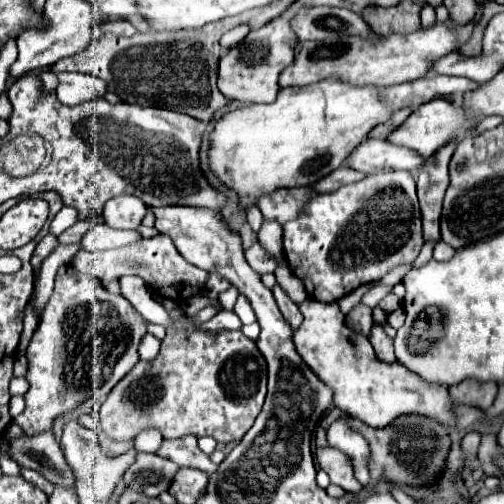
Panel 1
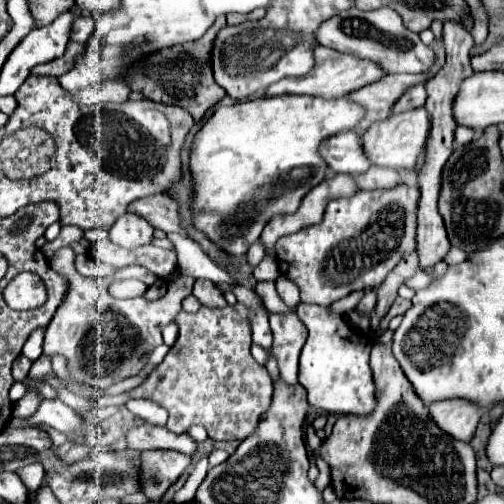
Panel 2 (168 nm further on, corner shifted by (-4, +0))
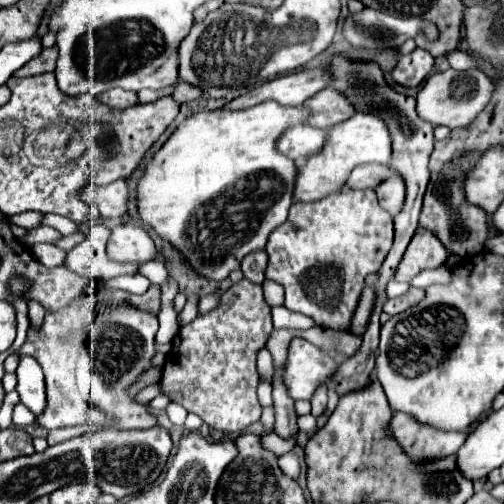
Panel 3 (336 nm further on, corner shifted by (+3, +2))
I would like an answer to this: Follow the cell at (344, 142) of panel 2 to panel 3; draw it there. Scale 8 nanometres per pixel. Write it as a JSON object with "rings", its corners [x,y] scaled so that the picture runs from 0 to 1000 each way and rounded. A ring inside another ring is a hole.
{"rings":[[[611,248],[575,252],[571,260],[563,260],[563,268],[556,268],[556,284],[548,284],[548,296],[563,308],[575,308],[579,319],[603,323],[603,315],[611,315],[643,288],[643,276],[647,260],[639,256]]]}

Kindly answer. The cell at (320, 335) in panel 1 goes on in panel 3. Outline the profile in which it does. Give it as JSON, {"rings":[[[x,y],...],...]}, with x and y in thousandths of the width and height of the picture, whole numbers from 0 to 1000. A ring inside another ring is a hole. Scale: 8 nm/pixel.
{"rings":[[[579,673],[563,720],[563,764],[579,792],[615,792],[635,760],[651,760],[667,716],[607,673]]]}

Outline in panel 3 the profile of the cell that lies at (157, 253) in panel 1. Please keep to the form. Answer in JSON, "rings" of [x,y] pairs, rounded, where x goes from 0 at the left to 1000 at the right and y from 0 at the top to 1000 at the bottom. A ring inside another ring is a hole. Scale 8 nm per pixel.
{"rings":[[[183,442],[171,474],[131,502],[127,526],[171,554],[218,554],[242,542],[274,542],[278,526],[242,526],[214,514],[206,458],[214,458],[214,450]]]}

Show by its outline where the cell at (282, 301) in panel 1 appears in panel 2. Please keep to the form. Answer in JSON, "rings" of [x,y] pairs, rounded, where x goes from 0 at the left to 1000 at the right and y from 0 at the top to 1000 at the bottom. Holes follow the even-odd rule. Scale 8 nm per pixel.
{"rings":[[[585,613],[569,621],[538,621],[534,641],[542,657],[542,696],[554,720],[554,740],[562,756],[585,760],[589,716],[609,673],[609,649],[601,645],[601,637],[593,637]]]}

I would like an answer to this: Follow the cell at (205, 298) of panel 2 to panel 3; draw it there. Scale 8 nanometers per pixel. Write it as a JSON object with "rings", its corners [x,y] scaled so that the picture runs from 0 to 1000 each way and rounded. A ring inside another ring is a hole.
{"rings":[[[373,589],[373,601],[369,601],[369,609],[365,609],[365,617],[353,625],[353,645],[357,649],[365,649],[365,645],[373,645],[381,633],[389,633],[389,625],[393,625],[393,593],[389,589]]]}

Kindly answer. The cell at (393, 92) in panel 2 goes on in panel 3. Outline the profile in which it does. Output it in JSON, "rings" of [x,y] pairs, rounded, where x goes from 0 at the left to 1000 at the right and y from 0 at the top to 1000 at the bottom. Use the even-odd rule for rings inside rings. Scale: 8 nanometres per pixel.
{"rings":[[[651,173],[619,188],[619,196],[607,196],[603,212],[619,220],[619,236],[611,236],[607,248],[635,252],[635,256],[651,256],[706,224],[702,212],[690,204],[690,196],[683,196],[675,181],[651,177]]]}

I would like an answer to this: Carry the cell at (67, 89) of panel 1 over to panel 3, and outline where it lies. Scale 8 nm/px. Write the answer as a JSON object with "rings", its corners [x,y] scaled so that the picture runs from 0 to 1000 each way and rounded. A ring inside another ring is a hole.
{"rings":[[[222,177],[214,185],[202,185],[198,200],[222,216],[250,216],[274,204],[274,188],[262,181],[246,181],[246,177]]]}

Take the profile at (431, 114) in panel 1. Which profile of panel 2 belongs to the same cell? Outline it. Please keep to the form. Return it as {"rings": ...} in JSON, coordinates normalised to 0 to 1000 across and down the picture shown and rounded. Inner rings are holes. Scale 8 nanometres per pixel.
{"rings":[[[835,212],[835,216],[819,216],[808,224],[792,224],[792,228],[772,228],[764,240],[740,244],[720,268],[720,288],[740,327],[819,335],[831,308],[843,300],[851,260],[855,260],[855,228],[847,224],[843,212]]]}

